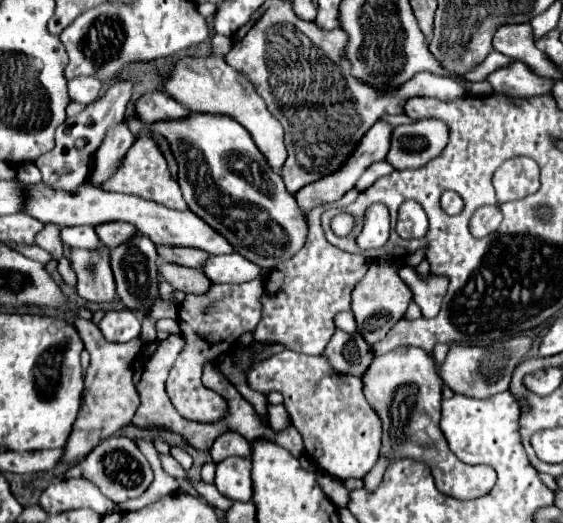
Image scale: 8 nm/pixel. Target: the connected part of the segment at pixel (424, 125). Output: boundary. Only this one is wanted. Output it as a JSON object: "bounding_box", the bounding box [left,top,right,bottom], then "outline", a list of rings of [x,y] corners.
{"bounding_box":[386,118,448,170],"outline":[[[422,118],[414,124],[402,124],[392,130],[390,152],[386,160],[396,170],[414,170],[434,160],[448,142],[448,126],[436,118]]]}

